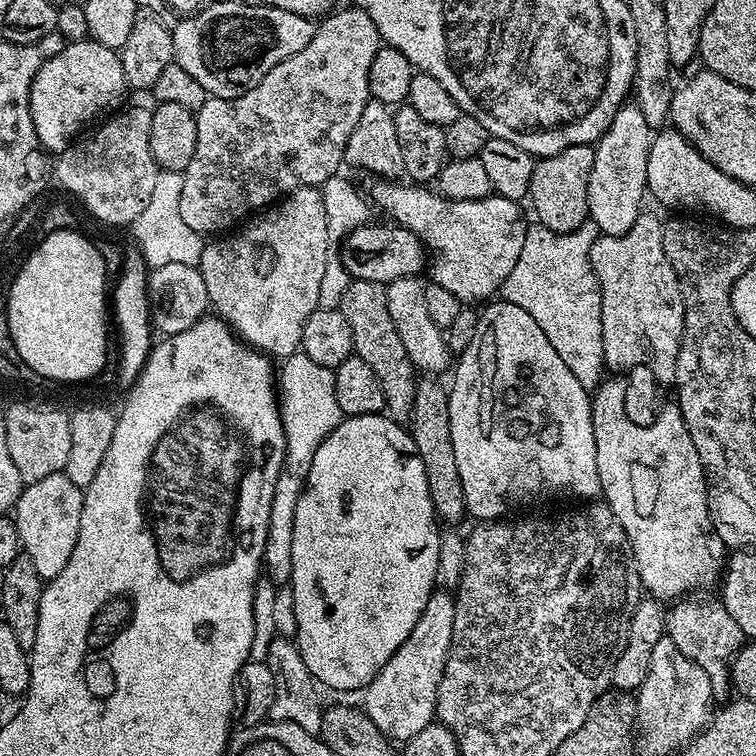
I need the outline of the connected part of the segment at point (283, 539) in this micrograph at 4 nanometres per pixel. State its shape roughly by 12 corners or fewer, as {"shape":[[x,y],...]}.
{"shape":[[303,350],[278,368],[286,450],[263,571],[292,579],[294,506],[345,419],[334,371]]}

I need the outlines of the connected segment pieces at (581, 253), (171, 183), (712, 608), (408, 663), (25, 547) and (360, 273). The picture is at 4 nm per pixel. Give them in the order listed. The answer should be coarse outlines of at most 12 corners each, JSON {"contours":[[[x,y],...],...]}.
{"contours":[[[533,223],[499,291],[589,394],[606,376],[601,234]],[[157,171],[130,225],[149,269],[197,266],[206,243],[182,219],[183,172]],[[711,595],[675,601],[666,635],[706,670],[713,697],[730,696],[742,627]],[[433,591],[410,638],[363,689],[389,741],[436,715],[455,599]],[[63,472],[24,484],[22,552],[44,582],[62,574],[84,489]],[[367,222],[339,245],[353,280],[387,286],[426,268],[424,243]]]}

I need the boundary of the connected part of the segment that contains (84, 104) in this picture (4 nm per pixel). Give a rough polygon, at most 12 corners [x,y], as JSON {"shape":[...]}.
{"shape":[[91,38],[65,43],[30,86],[48,154],[119,102],[123,62]]}

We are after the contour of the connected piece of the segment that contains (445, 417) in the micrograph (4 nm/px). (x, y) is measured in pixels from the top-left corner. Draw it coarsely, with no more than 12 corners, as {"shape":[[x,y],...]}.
{"shape":[[417,383],[410,431],[436,515],[466,516],[448,388]]}

